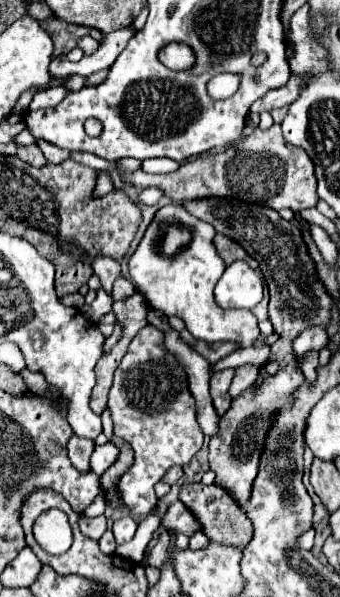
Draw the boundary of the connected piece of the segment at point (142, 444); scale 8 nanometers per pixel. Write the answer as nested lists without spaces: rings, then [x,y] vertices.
[[[146,325],[128,345],[128,353],[122,357],[114,373],[108,409],[114,423],[114,433],[128,441],[136,453],[134,465],[122,475],[118,489],[134,515],[150,515],[158,501],[154,483],[158,483],[172,465],[188,465],[200,451],[204,437],[196,421],[194,397],[188,389],[186,371],[164,347],[162,333],[156,327]]]

